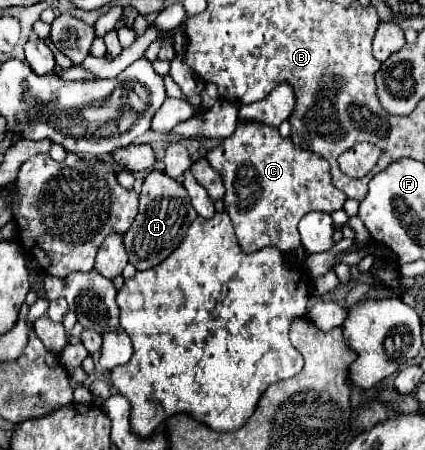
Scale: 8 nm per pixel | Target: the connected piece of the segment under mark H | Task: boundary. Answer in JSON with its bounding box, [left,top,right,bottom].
[124,171,198,271]

